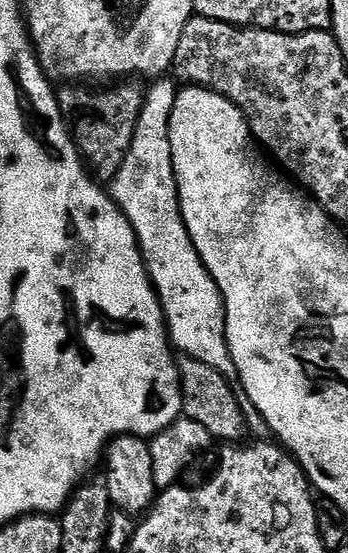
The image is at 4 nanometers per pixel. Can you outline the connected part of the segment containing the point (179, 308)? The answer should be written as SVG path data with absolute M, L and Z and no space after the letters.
M158 78L151 84L154 85L148 88L142 101L132 146L112 181L112 195L138 239L142 260L164 310L171 345L183 356L208 362L208 366L224 374L226 380L234 382L237 381L238 371L232 362L232 354L226 341L224 298L212 274L208 274L188 234L178 201L178 180L174 176L170 141L170 119L179 85L170 78Z

